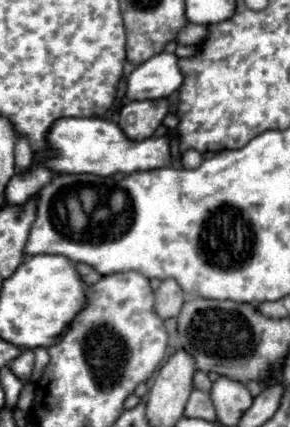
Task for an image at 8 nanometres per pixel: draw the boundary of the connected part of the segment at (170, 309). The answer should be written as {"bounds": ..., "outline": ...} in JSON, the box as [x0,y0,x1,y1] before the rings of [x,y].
{"bounds":[155,280,185,318],"outline":[[[163,280],[161,286],[157,288],[157,300],[155,300],[155,310],[161,318],[171,318],[179,314],[179,308],[183,306],[185,294],[179,288],[175,280]]]}

